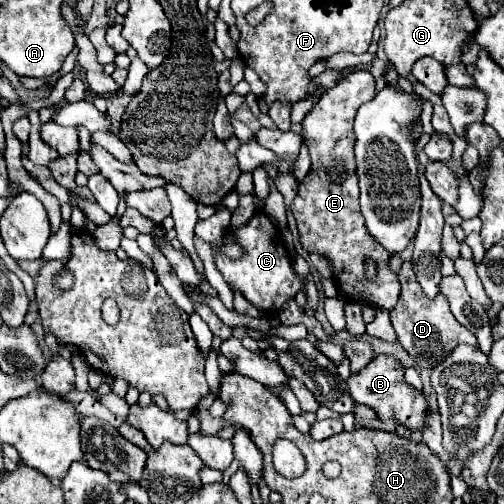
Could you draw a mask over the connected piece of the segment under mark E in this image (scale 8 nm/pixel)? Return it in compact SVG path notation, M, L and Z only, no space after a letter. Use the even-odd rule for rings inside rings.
M367 70L351 72L343 82L321 94L319 102L301 122L303 140L311 154L311 170L299 184L299 192L291 204L297 220L301 244L307 252L325 256L333 266L337 288L357 304L367 304L381 310L393 310L401 292L397 274L389 268L389 252L369 236L359 208L359 178L355 164L355 134L353 120L357 108L375 96L375 78ZM373 260L377 266L375 278L365 276L365 264Z

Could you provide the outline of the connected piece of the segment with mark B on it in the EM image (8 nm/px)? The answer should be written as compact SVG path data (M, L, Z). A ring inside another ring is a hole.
M387 354L375 356L359 374L351 374L347 384L349 384L349 396L355 402L361 402L361 404L375 408L377 416L381 420L395 418L395 420L403 422L405 426L409 426L411 430L423 430L425 428L425 420L427 420L427 412L429 412L427 398L423 392L415 390L413 386L409 386L405 382L403 366L393 356L387 356Z

